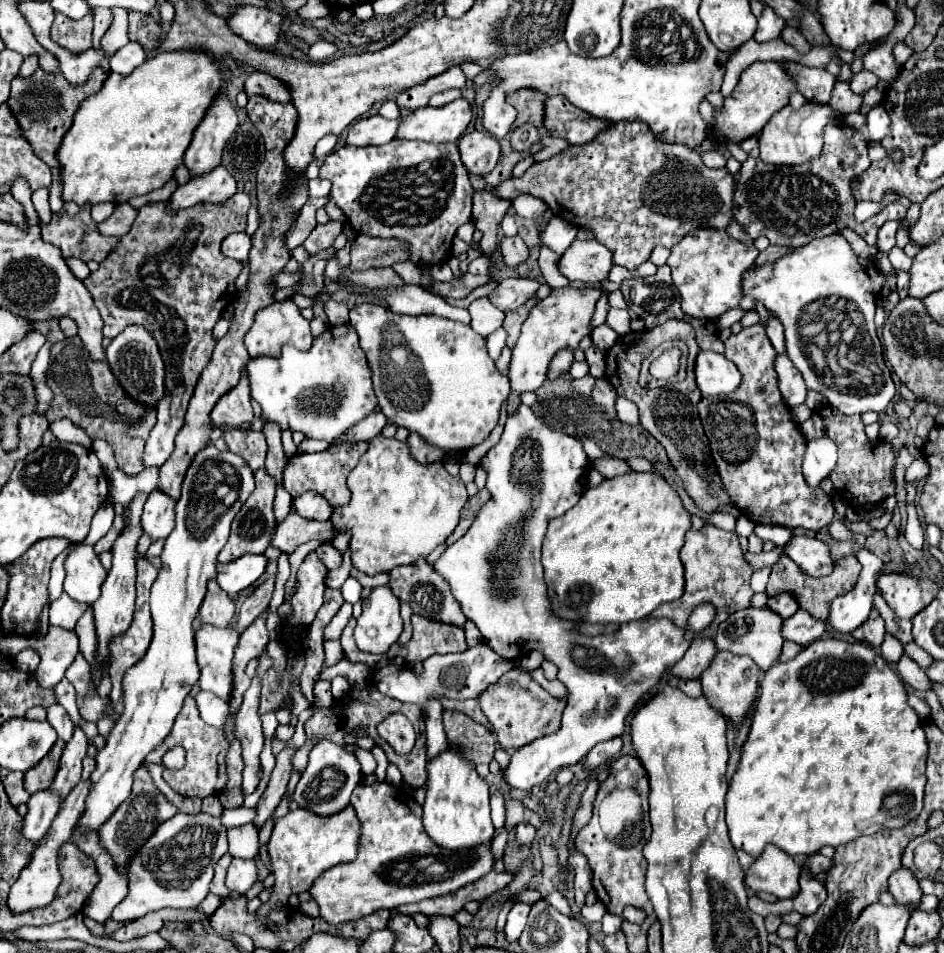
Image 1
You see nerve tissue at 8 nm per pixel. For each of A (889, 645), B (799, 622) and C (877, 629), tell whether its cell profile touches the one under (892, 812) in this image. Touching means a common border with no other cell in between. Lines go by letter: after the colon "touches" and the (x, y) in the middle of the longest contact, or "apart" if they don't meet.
A: touches (886, 660)
B: touches (811, 643)
C: touches (868, 644)

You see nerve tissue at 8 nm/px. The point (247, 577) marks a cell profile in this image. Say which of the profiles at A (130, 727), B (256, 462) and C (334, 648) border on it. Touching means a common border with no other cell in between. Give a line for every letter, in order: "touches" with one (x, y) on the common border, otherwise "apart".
A: touches (218, 571)
B: apart
C: apart

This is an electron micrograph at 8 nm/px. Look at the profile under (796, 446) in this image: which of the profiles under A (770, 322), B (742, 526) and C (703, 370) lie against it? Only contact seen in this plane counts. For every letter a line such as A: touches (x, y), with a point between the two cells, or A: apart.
A: touches (767, 337)
B: touches (749, 518)
C: touches (740, 382)

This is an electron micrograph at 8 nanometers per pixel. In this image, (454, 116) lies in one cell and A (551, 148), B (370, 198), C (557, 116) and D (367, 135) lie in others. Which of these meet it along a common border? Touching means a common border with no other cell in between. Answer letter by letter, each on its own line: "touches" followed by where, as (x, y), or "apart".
A: apart
B: touches (424, 141)
C: apart
D: touches (397, 129)

